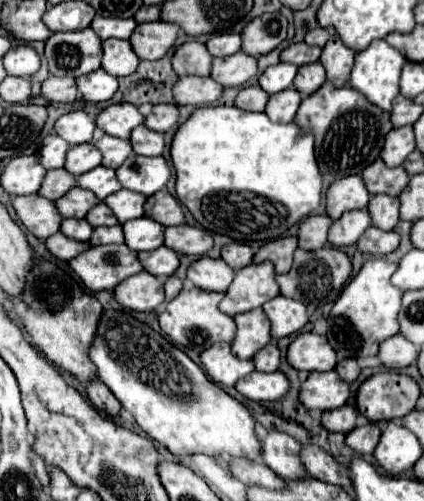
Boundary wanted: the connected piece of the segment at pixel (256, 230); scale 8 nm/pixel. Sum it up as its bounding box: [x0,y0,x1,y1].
[170,105,322,243]

